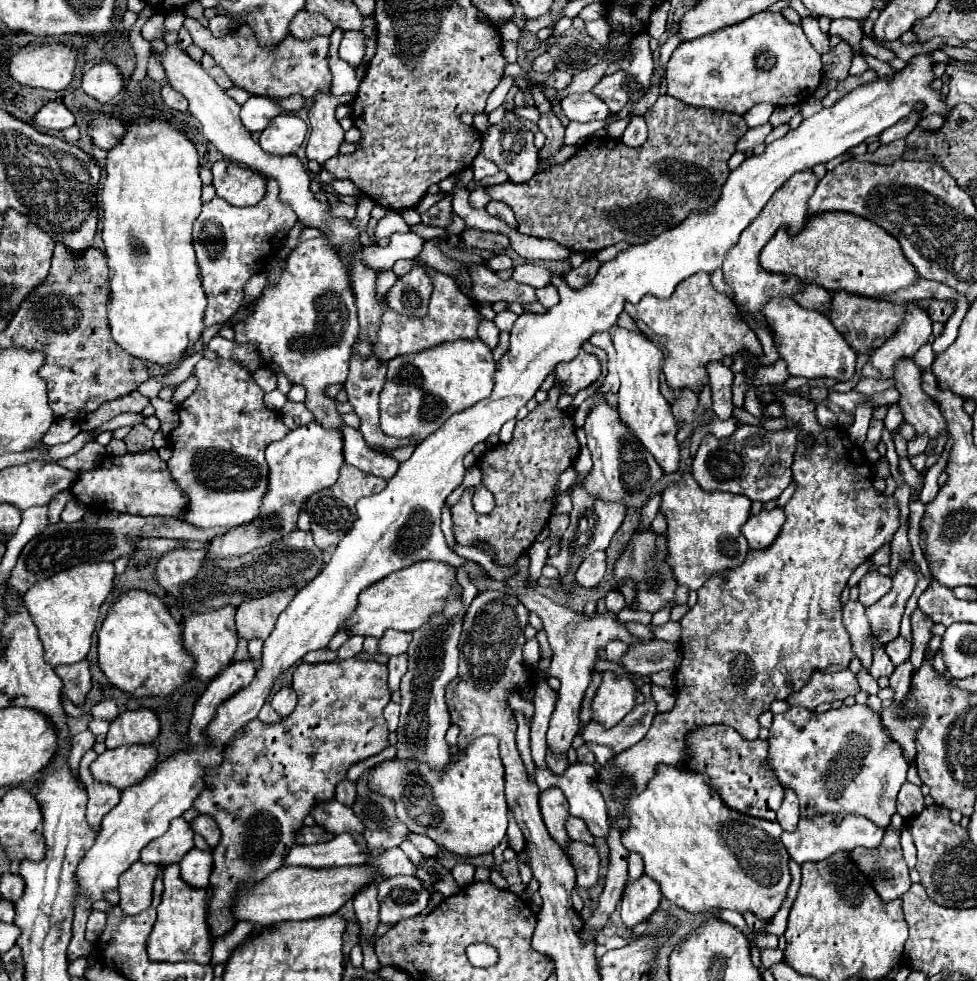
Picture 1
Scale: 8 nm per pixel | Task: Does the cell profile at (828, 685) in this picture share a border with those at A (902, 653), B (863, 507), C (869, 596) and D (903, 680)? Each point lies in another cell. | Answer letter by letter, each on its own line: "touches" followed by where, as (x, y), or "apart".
A: apart
B: touches (811, 675)
C: apart
D: apart

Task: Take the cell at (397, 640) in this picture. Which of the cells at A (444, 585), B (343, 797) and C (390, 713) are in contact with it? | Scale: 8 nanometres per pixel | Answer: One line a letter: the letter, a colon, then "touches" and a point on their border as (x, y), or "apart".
A: touches (395, 629)
B: apart
C: apart

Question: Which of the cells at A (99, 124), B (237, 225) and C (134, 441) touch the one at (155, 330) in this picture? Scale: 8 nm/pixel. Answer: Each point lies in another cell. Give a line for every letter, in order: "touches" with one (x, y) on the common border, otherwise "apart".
A: touches (119, 139)
B: touches (199, 266)
C: apart

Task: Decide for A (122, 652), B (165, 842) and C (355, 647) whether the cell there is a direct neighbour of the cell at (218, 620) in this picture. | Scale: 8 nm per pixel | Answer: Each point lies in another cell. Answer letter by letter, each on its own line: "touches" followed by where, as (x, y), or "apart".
A: touches (187, 651)
B: apart
C: apart

